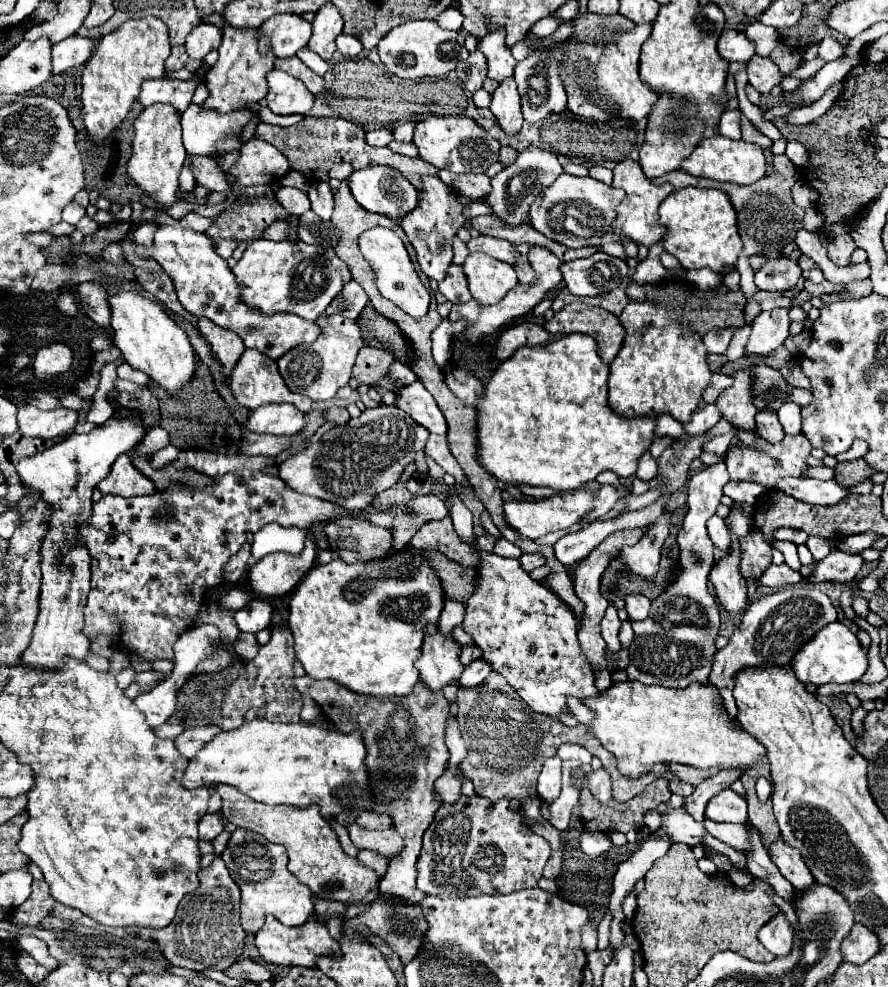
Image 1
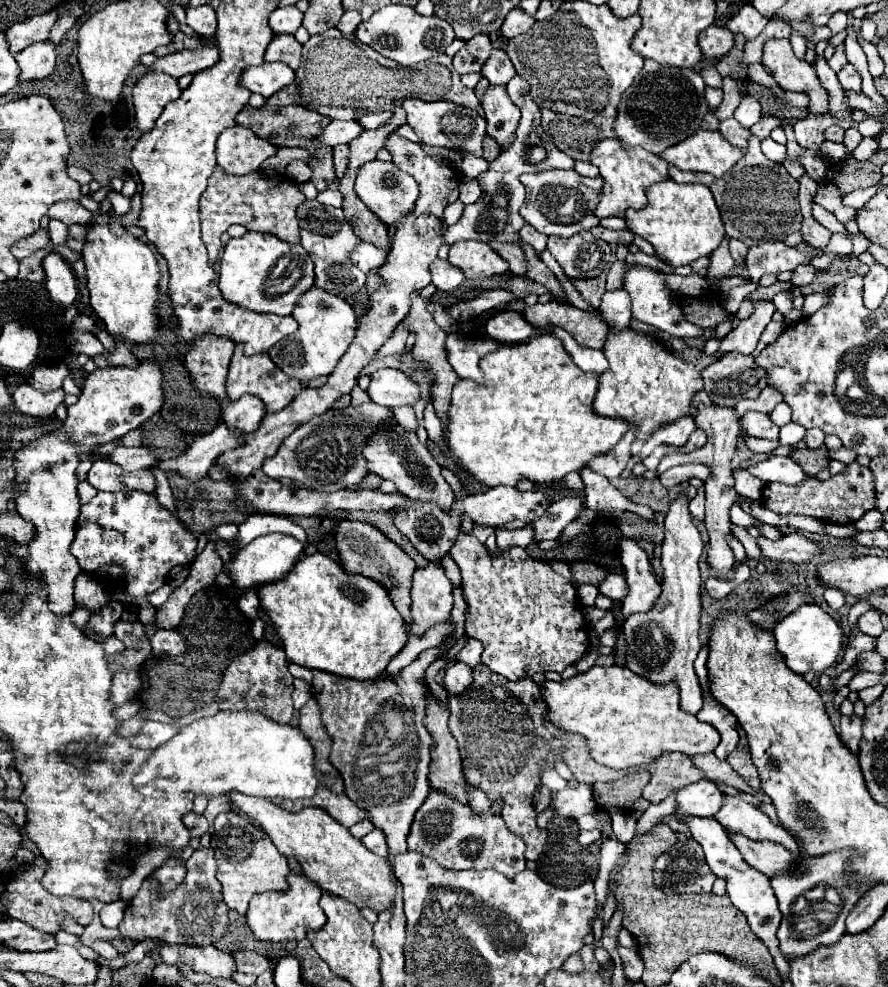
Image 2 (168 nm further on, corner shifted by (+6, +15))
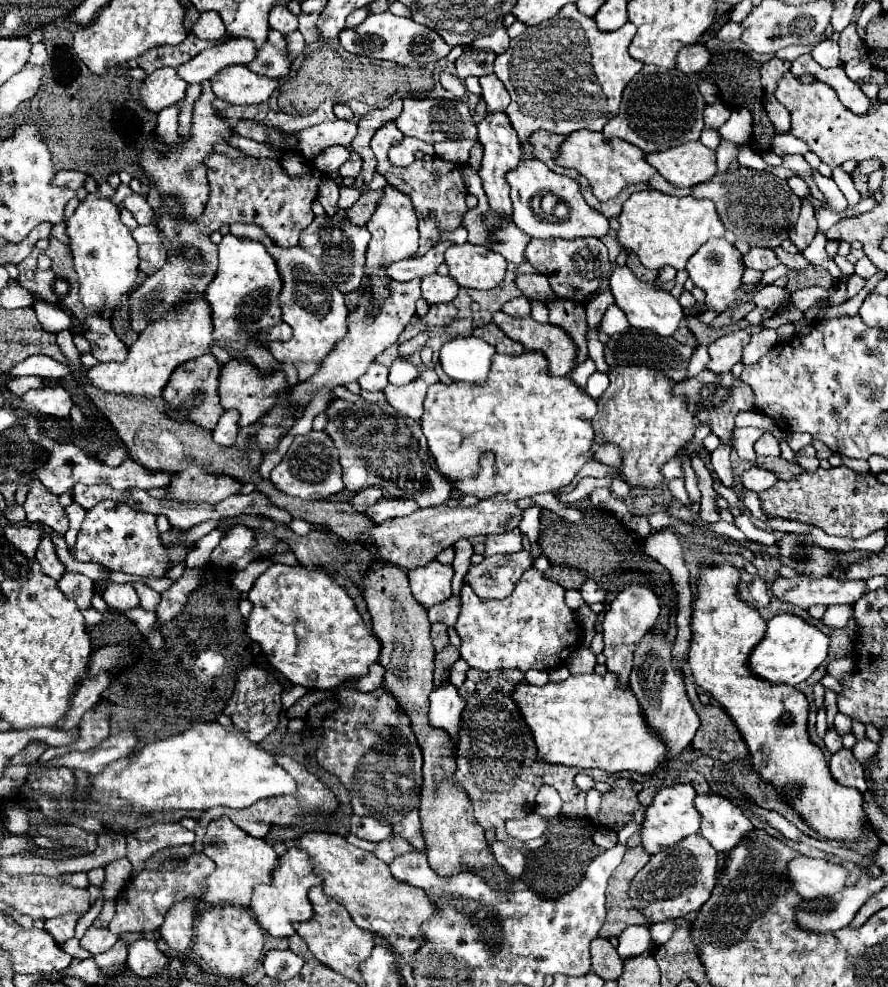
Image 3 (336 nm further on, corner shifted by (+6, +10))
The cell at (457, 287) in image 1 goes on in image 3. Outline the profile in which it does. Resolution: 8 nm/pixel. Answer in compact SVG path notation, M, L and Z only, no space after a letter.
M433 273L433 275L423 279L421 291L423 291L423 299L427 299L429 305L447 303L447 301L453 301L457 297L459 283L453 281L453 277L449 277L449 275Z

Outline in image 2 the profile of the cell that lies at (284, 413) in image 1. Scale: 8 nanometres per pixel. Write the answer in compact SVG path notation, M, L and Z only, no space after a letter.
M245 394L235 402L229 402L221 410L221 420L227 424L229 430L249 434L259 428L261 418L265 416L265 406L259 398Z

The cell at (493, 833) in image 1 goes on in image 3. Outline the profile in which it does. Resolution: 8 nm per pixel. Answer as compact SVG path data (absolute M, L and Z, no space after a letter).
M413 809L411 813L407 813L401 821L401 825L395 825L393 827L395 835L403 837L409 845L413 845L417 851L425 853L427 847L425 847L425 839L423 839L423 833L421 833L421 819L419 819L419 809Z

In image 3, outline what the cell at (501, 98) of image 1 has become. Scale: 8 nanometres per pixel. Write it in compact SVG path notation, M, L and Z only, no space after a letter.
M487 113L485 119L477 125L477 129L479 129L479 141L485 147L479 175L483 179L483 187L489 197L489 205L491 205L491 209L499 209L499 213L511 215L513 207L511 207L509 183L505 181L505 175L507 175L507 171L515 169L517 163L521 163L521 143L519 143L517 131L513 129L513 125L505 113Z

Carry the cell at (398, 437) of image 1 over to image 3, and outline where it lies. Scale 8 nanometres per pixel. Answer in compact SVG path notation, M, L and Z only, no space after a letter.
M309 431L307 435L297 435L285 457L271 471L271 481L277 489L301 499L327 499L343 491L345 483L341 477L343 467L339 463L339 449L325 431Z

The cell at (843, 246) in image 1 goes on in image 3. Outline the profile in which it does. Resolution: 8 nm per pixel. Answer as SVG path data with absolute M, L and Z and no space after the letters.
M809 195L801 199L801 203L803 203L801 205L801 215L799 215L797 223L791 227L791 233L789 233L789 239L797 245L799 251L805 251L811 245L811 241L817 233L814 208L809 199L811 199Z

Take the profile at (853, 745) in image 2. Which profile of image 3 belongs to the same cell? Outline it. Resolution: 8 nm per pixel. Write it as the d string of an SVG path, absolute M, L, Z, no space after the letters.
M839 749L837 753L831 755L831 773L837 781L841 781L841 785L847 787L857 787L861 793L867 791L867 783L865 783L865 771L863 765L855 759L855 755L851 753L851 749Z

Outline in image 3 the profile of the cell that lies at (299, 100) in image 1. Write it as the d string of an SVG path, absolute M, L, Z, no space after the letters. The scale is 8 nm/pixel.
M233 65L213 81L213 93L231 105L259 105L271 97L279 79L253 73L245 65Z

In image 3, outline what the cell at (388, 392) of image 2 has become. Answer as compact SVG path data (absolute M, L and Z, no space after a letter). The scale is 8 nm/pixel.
M373 363L369 369L367 369L367 373L361 377L361 381L359 381L359 385L361 385L361 389L363 391L383 391L385 387L387 387L387 375L389 375L389 369L387 367L383 367L383 365L379 365L379 363Z

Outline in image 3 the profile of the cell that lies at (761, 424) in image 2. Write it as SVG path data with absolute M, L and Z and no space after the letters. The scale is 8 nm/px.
M763 433L763 435L755 441L755 453L757 453L757 455L775 455L775 457L779 457L779 455L781 455L779 441L777 441L771 433Z

